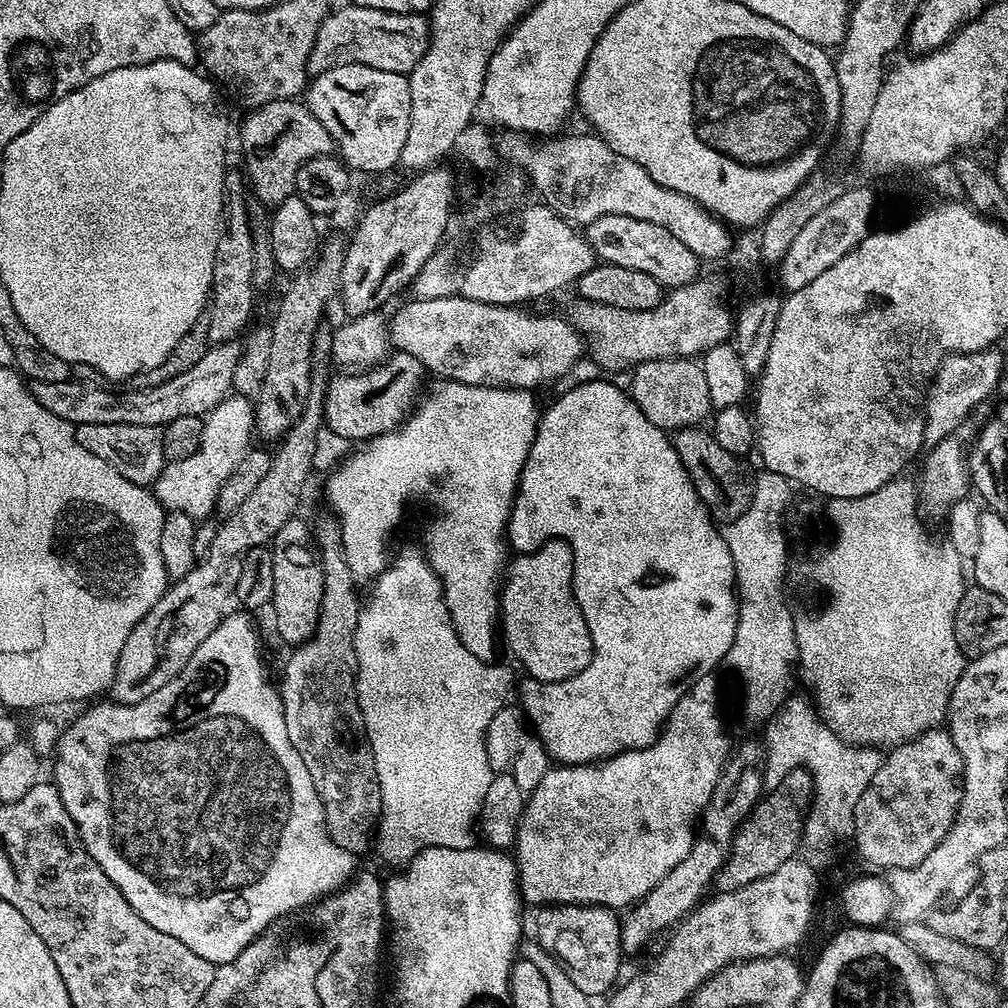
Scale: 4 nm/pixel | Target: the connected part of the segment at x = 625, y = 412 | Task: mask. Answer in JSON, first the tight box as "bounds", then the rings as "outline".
{"bounds":[506,380,738,765],"outline":[[[592,380],[589,384],[580,384],[577,388],[569,390],[565,396],[560,396],[548,409],[543,409],[542,415],[539,417],[536,426],[536,437],[534,442],[530,446],[528,451],[528,457],[524,463],[524,469],[520,475],[520,486],[516,490],[516,499],[512,505],[512,513],[508,515],[508,527],[506,529],[506,540],[510,545],[513,553],[529,553],[535,551],[537,545],[542,545],[550,539],[559,538],[567,542],[569,547],[572,548],[573,558],[575,560],[575,591],[576,600],[578,606],[581,607],[582,614],[585,616],[586,624],[589,627],[590,634],[593,638],[593,656],[588,666],[576,677],[571,678],[568,681],[558,681],[553,684],[544,684],[541,681],[536,681],[531,678],[524,678],[524,681],[519,681],[518,684],[518,696],[520,692],[520,701],[518,701],[519,707],[522,709],[531,729],[540,737],[541,743],[544,744],[544,751],[548,753],[549,757],[557,765],[562,764],[591,764],[593,762],[599,762],[608,759],[609,756],[616,756],[620,752],[627,752],[629,750],[635,750],[638,748],[646,748],[653,740],[656,739],[658,733],[661,731],[662,725],[668,715],[671,712],[672,707],[680,701],[680,697],[684,695],[686,691],[686,684],[682,681],[687,681],[689,677],[695,678],[701,674],[708,674],[713,671],[712,667],[716,663],[723,661],[728,655],[730,646],[734,642],[734,634],[736,633],[736,623],[738,622],[738,614],[736,609],[738,607],[738,597],[736,594],[736,575],[734,574],[734,562],[730,558],[730,550],[726,546],[721,529],[714,523],[713,513],[710,511],[709,505],[702,499],[701,493],[693,487],[692,479],[688,477],[688,469],[684,466],[681,453],[676,453],[674,445],[668,441],[669,433],[663,428],[654,426],[654,422],[650,422],[650,418],[646,418],[646,414],[642,414],[642,410],[638,405],[632,401],[631,395],[627,391],[624,392],[620,388],[615,388],[612,384],[607,384],[604,380]]]}

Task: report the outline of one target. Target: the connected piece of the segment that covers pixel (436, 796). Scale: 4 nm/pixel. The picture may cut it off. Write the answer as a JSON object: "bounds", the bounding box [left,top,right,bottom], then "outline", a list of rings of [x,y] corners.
{"bounds":[352,547,514,866],"outline":[[[419,547],[416,548],[404,548],[400,553],[396,552],[394,559],[398,561],[398,574],[400,574],[400,580],[402,580],[402,592],[396,596],[396,598],[366,598],[363,601],[360,613],[358,614],[358,622],[356,623],[356,633],[352,641],[354,647],[360,648],[360,700],[364,700],[364,716],[368,716],[368,728],[372,732],[372,744],[376,744],[376,764],[380,764],[380,780],[384,784],[384,812],[378,821],[378,831],[374,836],[374,852],[381,856],[388,864],[400,864],[396,866],[407,865],[408,861],[416,855],[417,852],[421,852],[424,848],[435,848],[436,846],[444,846],[445,848],[471,848],[473,847],[474,840],[472,840],[472,832],[474,836],[474,829],[478,824],[478,817],[480,814],[480,807],[482,806],[482,798],[486,798],[486,790],[490,786],[494,770],[490,766],[490,762],[486,758],[486,750],[484,749],[484,735],[486,730],[490,726],[490,718],[494,718],[494,714],[498,714],[498,710],[505,707],[509,703],[508,695],[513,695],[514,692],[514,680],[512,684],[512,672],[508,668],[503,668],[502,665],[496,664],[497,662],[485,662],[482,660],[476,660],[470,650],[466,650],[466,646],[458,638],[456,633],[456,627],[452,624],[452,619],[448,616],[448,607],[444,601],[444,587],[440,584],[440,579],[434,574],[434,570],[428,565],[428,559],[425,558],[423,551]]]}

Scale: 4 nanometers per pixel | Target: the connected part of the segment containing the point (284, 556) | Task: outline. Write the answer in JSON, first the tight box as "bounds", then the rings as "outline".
{"bounds":[270,518,324,646],"outline":[[[300,518],[290,519],[278,530],[270,547],[274,562],[274,594],[270,613],[272,612],[273,618],[276,619],[277,634],[288,643],[288,646],[299,646],[314,634],[322,602],[324,571],[320,565],[319,555],[313,551],[313,529],[307,528]]]}

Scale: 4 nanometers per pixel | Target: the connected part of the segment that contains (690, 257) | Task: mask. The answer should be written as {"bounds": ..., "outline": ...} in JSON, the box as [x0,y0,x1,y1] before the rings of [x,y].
{"bounds":[582,214,702,290],"outline":[[[610,214],[587,224],[582,233],[596,251],[597,261],[650,274],[650,278],[668,290],[681,288],[697,279],[699,272],[696,271],[702,267],[702,261],[694,254],[694,250],[678,242],[670,230],[662,230],[662,226],[654,226],[654,222],[646,222],[642,218]]]}

